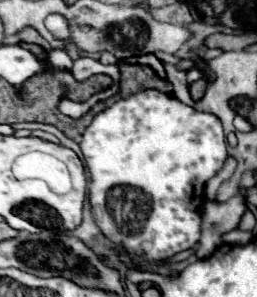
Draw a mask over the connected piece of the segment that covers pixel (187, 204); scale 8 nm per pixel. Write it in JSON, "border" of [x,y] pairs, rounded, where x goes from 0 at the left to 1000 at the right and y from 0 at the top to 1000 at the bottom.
{"border":[[[560,300],[459,333],[436,360],[366,387],[358,414],[319,448],[311,502],[358,603],[350,684],[366,744],[436,818],[576,879],[654,872],[770,818],[786,751],[770,690],[794,663],[794,609],[833,596],[887,529],[879,455],[840,387],[770,374],[615,300]]]}

